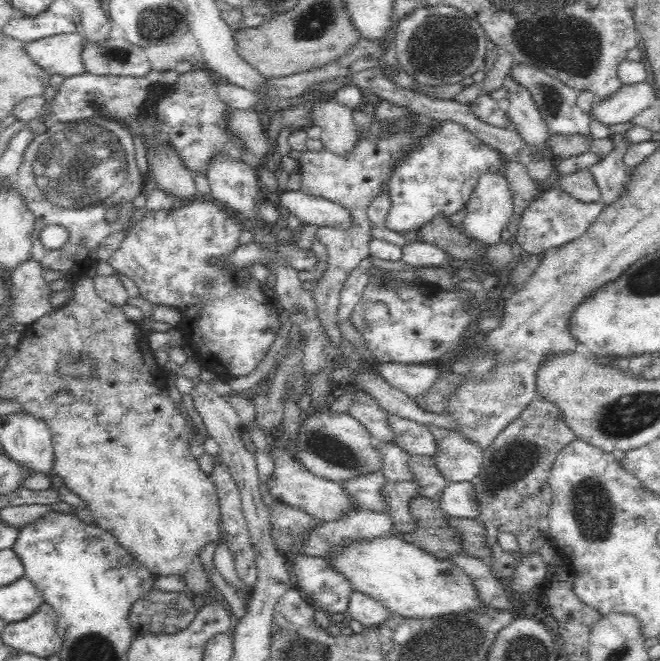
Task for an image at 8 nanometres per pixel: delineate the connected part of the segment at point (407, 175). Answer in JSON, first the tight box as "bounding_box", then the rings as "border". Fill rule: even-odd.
{"bounding_box":[382,121,502,232],"border":[[[438,121],[436,128],[421,137],[420,146],[409,150],[391,172],[386,190],[392,197],[390,212],[382,222],[384,228],[394,232],[416,231],[430,224],[436,216],[449,217],[467,204],[473,188],[484,171],[502,170],[499,151],[484,144],[461,124]]]}

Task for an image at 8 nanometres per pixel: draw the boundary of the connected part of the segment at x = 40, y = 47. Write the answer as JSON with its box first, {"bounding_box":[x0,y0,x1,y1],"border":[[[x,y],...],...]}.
{"bounding_box":[24,32,84,78],"border":[[[68,32],[58,33],[54,36],[46,36],[34,42],[24,43],[24,53],[35,62],[42,70],[49,75],[60,74],[65,78],[71,76],[78,76],[83,73],[84,67],[82,59],[80,59],[80,52],[82,52],[82,36],[76,34],[68,34]]]}

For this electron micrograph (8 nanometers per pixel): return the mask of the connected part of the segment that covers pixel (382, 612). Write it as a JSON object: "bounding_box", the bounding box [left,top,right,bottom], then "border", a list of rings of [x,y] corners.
{"bounding_box":[348,590,392,629],"border":[[[356,590],[350,594],[348,612],[365,629],[380,628],[380,624],[384,624],[392,614],[392,612],[379,602],[376,602],[371,596]]]}

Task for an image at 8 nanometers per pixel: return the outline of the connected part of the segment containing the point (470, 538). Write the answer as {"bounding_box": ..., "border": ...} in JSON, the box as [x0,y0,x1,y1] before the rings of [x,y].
{"bounding_box":[451,518,490,561],"border":[[[451,518],[451,526],[462,534],[462,550],[466,554],[488,561],[490,550],[486,539],[485,525],[478,519],[456,519]]]}

